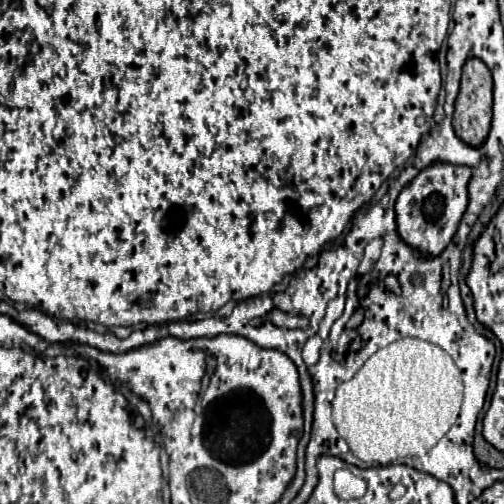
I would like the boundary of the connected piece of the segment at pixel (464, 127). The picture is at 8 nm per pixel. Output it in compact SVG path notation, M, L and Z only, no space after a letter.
M479 58L467 60L467 64L463 68L463 78L461 78L461 90L459 90L459 96L455 100L453 128L455 128L455 134L465 144L469 144L473 148L479 148L487 140L489 130L491 130L491 106L493 106L491 86L493 86L493 80L491 80L491 72L487 70L485 62Z

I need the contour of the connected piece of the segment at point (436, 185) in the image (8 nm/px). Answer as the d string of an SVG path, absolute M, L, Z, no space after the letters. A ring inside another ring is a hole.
M433 164L425 168L397 198L395 222L401 240L419 250L423 256L439 256L451 242L457 226L467 210L467 182L471 170L467 166Z

